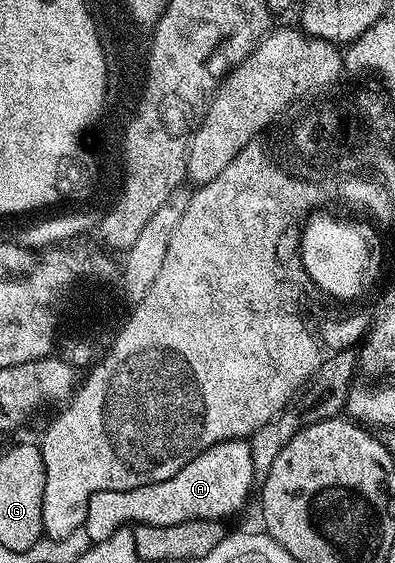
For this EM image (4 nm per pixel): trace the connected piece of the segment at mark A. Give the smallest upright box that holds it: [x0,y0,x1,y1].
[82,439,257,543]

